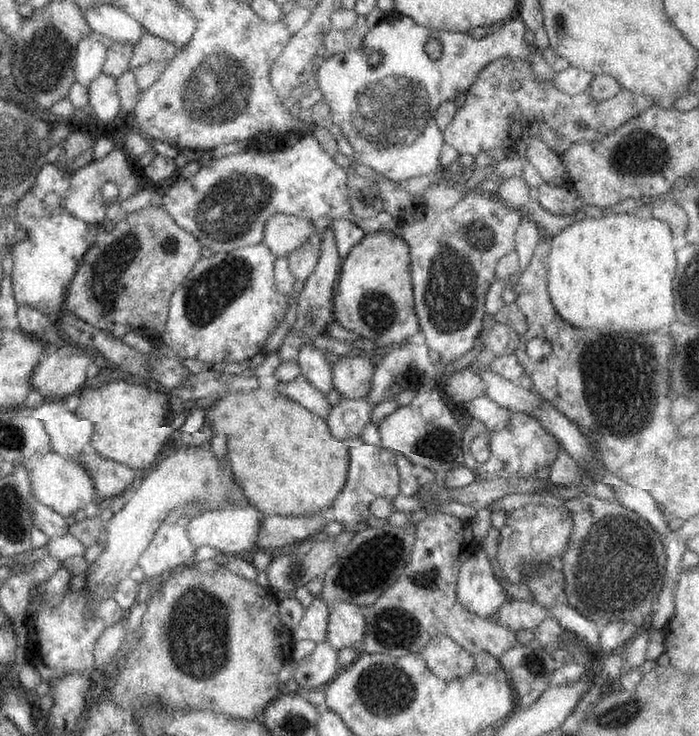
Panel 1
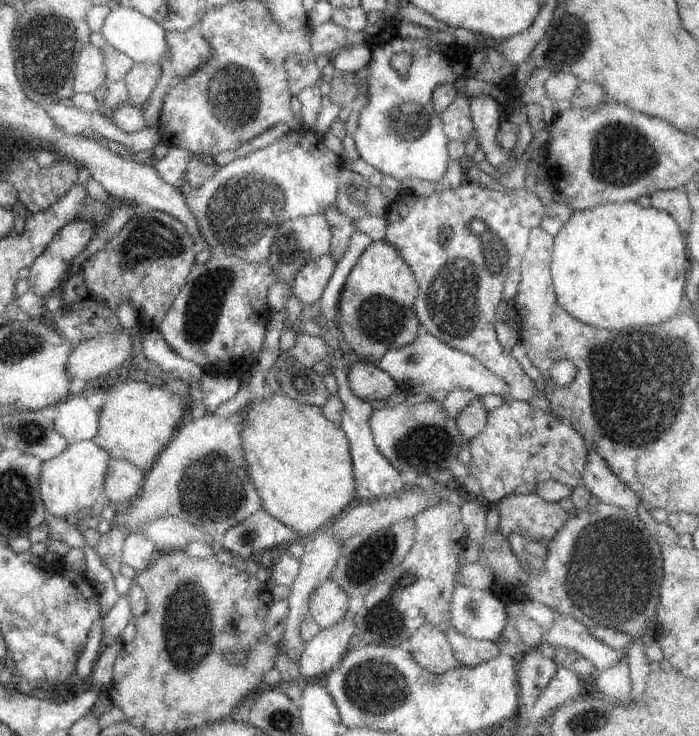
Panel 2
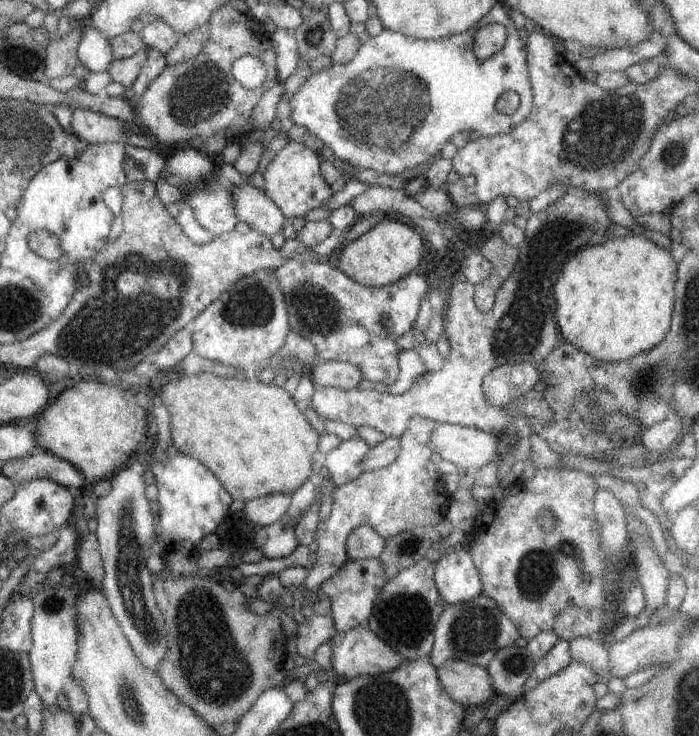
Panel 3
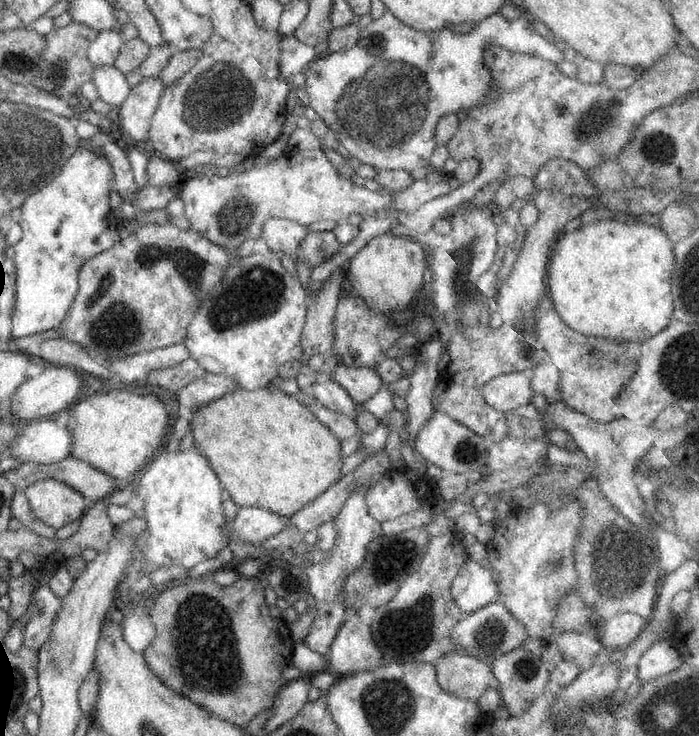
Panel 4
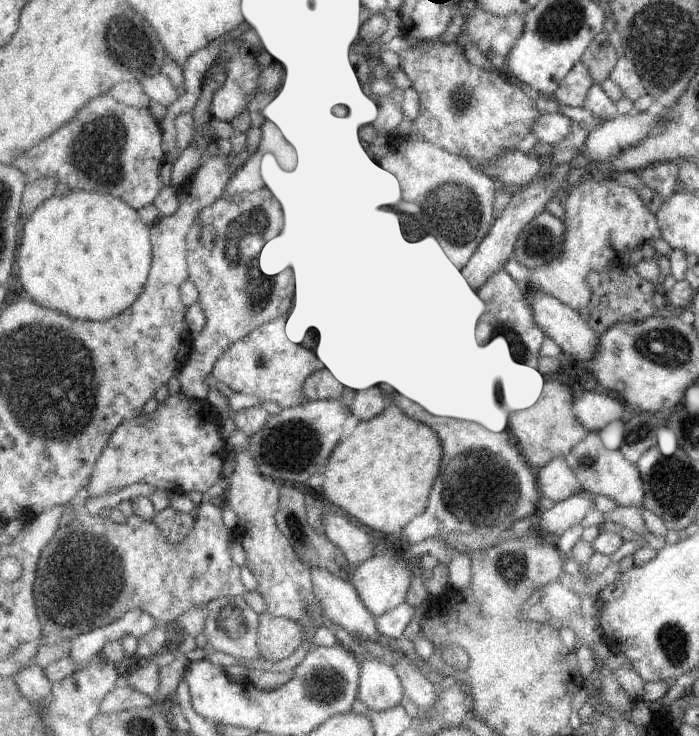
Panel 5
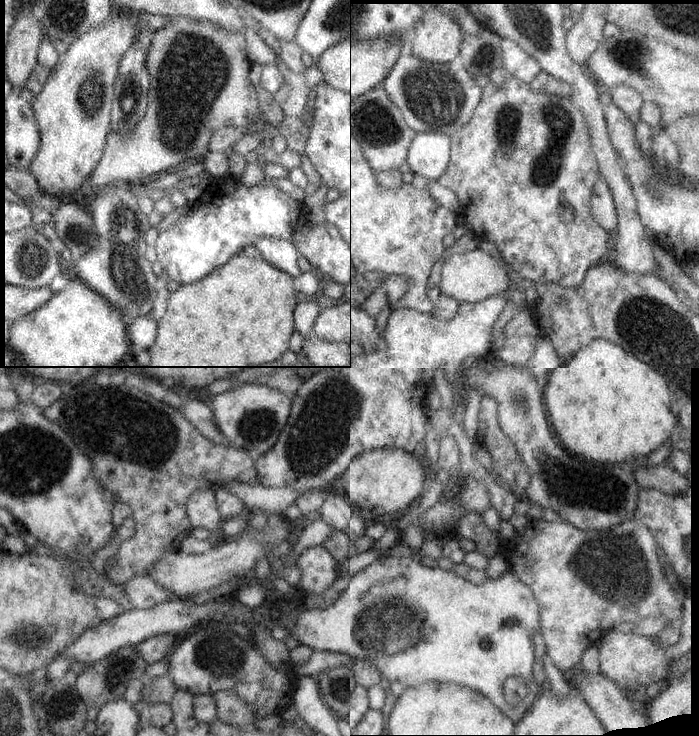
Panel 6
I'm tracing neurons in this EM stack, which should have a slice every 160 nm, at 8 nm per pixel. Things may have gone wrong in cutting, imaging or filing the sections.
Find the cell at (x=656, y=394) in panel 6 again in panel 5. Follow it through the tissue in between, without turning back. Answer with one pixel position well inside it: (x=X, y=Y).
(x=86, y=254)

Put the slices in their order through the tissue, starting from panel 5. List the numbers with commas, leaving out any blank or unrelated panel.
5, 2, 1, 4, 3, 6

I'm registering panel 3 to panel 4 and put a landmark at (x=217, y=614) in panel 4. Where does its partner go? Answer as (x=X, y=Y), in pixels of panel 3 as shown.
(x=211, y=608)

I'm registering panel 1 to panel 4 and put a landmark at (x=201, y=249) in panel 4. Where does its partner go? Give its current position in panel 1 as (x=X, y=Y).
(x=188, y=242)

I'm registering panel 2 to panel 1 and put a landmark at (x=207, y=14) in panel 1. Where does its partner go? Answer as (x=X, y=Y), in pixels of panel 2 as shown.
(x=214, y=15)

